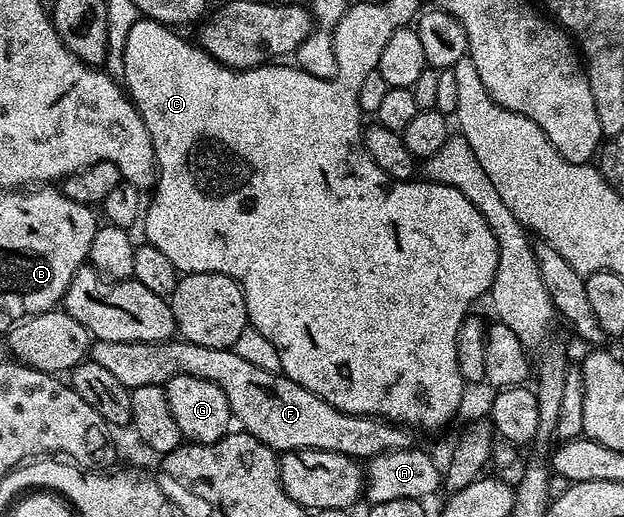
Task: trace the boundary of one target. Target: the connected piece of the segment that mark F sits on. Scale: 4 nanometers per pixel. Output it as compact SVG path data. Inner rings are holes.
M173 339L171 341L159 341L158 343L122 343L121 341L98 341L93 340L92 348L90 350L90 360L94 363L99 363L105 371L110 371L110 375L114 375L114 379L118 379L118 383L122 383L128 388L129 391L137 389L138 387L150 387L151 385L167 385L172 377L178 375L190 375L191 377L201 377L210 383L214 383L226 395L228 406L232 412L233 418L238 422L240 421L239 428L243 432L254 435L254 439L258 439L262 443L266 443L271 449L279 451L281 454L294 453L298 449L317 449L318 451L330 451L338 455L346 455L347 457L354 457L357 459L367 459L369 457L377 457L386 451L398 451L399 449L413 448L414 441L407 428L403 424L393 423L382 417L367 417L366 415L354 415L353 413L343 413L334 407L330 407L330 403L326 403L326 399L322 399L318 395L314 395L314 391L306 391L306 387L302 387L298 382L290 380L284 376L283 373L271 373L262 367L254 367L254 363L250 363L247 359L242 359L242 355L236 353L235 348L231 349L215 349L214 347L198 347L198 343L190 343L183 339Z

